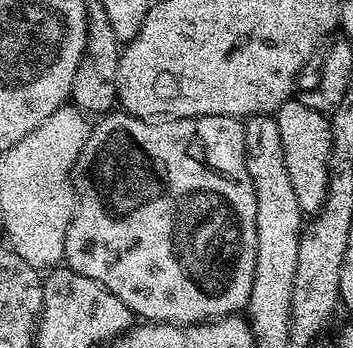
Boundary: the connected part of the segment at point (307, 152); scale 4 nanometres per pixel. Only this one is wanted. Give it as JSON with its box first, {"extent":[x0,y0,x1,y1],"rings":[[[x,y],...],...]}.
{"extent":[275,96,333,215],"rings":[[[297,96],[286,100],[275,112],[275,117],[279,124],[279,140],[283,140],[283,160],[287,160],[287,176],[291,176],[291,189],[299,199],[302,215],[315,215],[321,211],[329,187],[329,153],[333,143],[333,134],[329,131],[330,119],[320,110],[307,108],[307,104],[303,104]]]}

